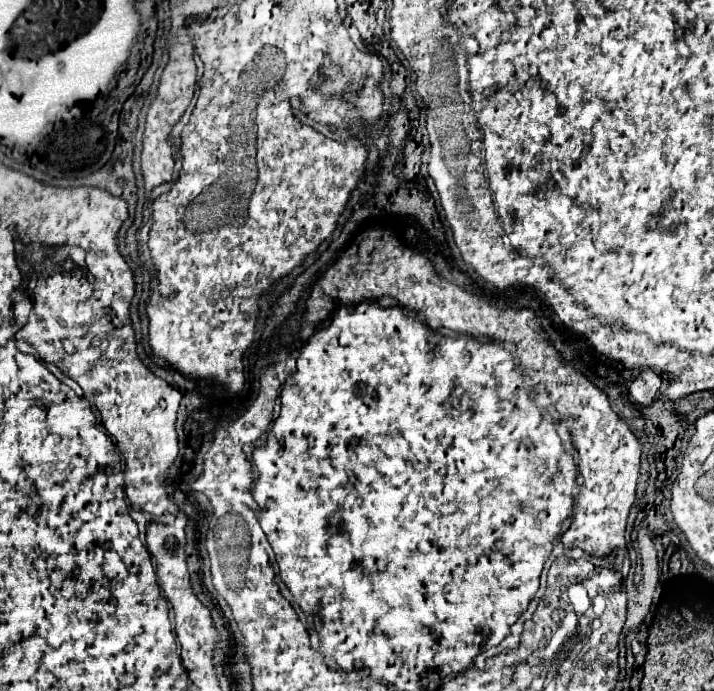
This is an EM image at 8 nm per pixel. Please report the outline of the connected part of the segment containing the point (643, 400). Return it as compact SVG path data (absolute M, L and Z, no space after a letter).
M644 370L630 384L630 396L642 406L650 406L656 400L656 394L658 394L660 386L662 386L662 378L654 370Z

